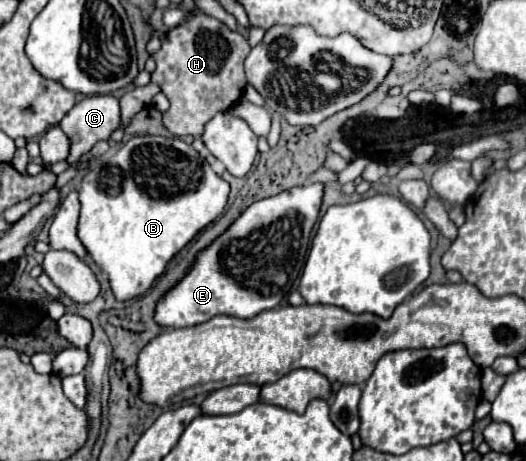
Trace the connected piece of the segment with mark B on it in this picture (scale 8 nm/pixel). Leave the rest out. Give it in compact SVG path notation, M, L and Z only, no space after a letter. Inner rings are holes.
M138 135L124 143L112 157L92 165L88 175L82 179L78 193L82 203L78 237L94 263L108 273L114 297L118 301L130 301L150 291L154 281L166 271L170 259L180 253L206 225L224 213L230 185L220 179L206 159L202 159L196 149L182 139Z

